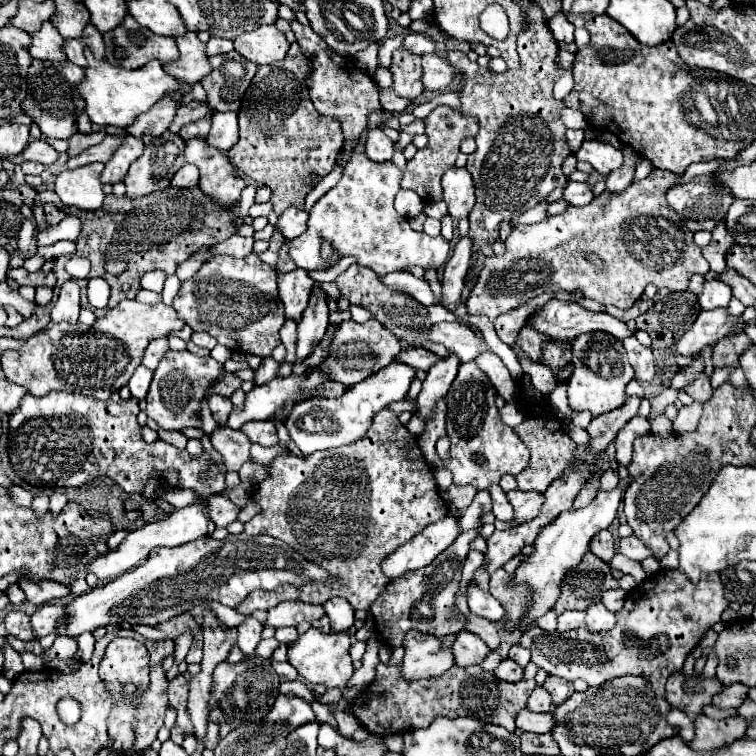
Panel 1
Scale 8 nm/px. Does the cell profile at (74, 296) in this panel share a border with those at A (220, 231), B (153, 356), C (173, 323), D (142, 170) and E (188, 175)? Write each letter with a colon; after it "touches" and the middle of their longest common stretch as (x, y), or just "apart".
A: touches (80, 294)
B: apart
C: touches (64, 321)
D: apart
E: apart

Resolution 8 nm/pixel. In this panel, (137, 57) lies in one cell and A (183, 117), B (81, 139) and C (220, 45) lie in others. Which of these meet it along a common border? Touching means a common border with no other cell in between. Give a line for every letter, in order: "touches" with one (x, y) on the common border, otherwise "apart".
A: apart
B: apart
C: apart

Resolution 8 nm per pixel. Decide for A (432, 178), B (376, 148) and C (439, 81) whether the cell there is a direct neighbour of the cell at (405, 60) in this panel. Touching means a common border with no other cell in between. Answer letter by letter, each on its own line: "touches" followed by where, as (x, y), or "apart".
A: apart
B: apart
C: touches (421, 74)

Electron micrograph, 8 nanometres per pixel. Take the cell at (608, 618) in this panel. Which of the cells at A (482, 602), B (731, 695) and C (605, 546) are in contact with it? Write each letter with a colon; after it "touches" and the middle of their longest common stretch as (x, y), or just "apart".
A: apart
B: apart
C: apart

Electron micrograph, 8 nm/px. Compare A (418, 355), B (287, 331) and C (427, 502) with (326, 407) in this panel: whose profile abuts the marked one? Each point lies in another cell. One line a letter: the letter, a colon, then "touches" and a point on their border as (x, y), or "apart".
A: touches (405, 364)
B: apart
C: touches (351, 441)

